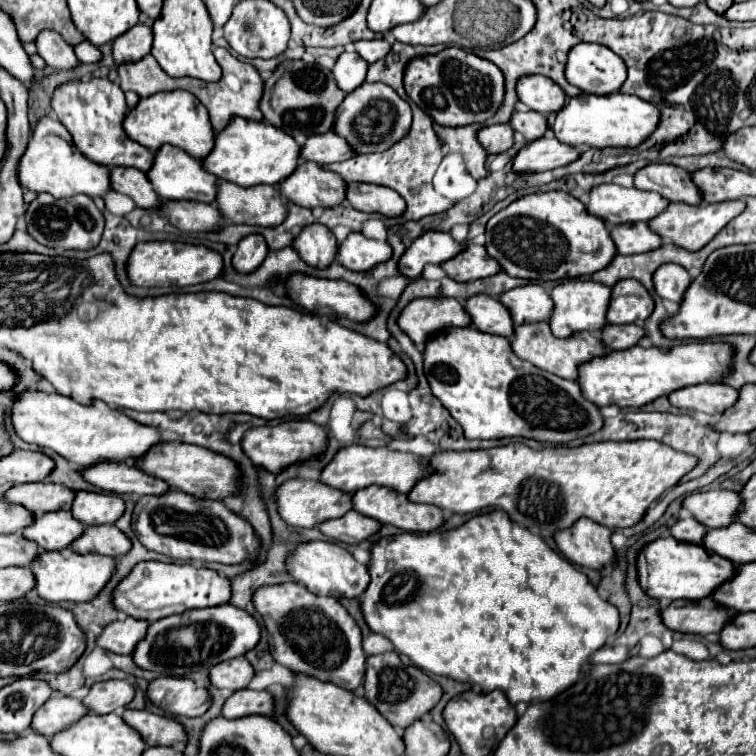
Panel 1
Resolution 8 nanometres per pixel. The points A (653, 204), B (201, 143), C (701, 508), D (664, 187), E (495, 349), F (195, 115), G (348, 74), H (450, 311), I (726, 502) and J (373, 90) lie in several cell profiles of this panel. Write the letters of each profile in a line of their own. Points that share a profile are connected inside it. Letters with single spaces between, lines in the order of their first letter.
A
B F
C I
D
E
G
H
J

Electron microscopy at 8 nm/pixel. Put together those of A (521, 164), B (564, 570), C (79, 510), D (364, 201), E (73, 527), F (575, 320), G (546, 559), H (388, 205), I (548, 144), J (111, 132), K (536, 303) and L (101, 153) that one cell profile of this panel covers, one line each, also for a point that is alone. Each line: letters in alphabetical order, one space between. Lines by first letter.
A I
B G
C
D H
E
F
J L
K

